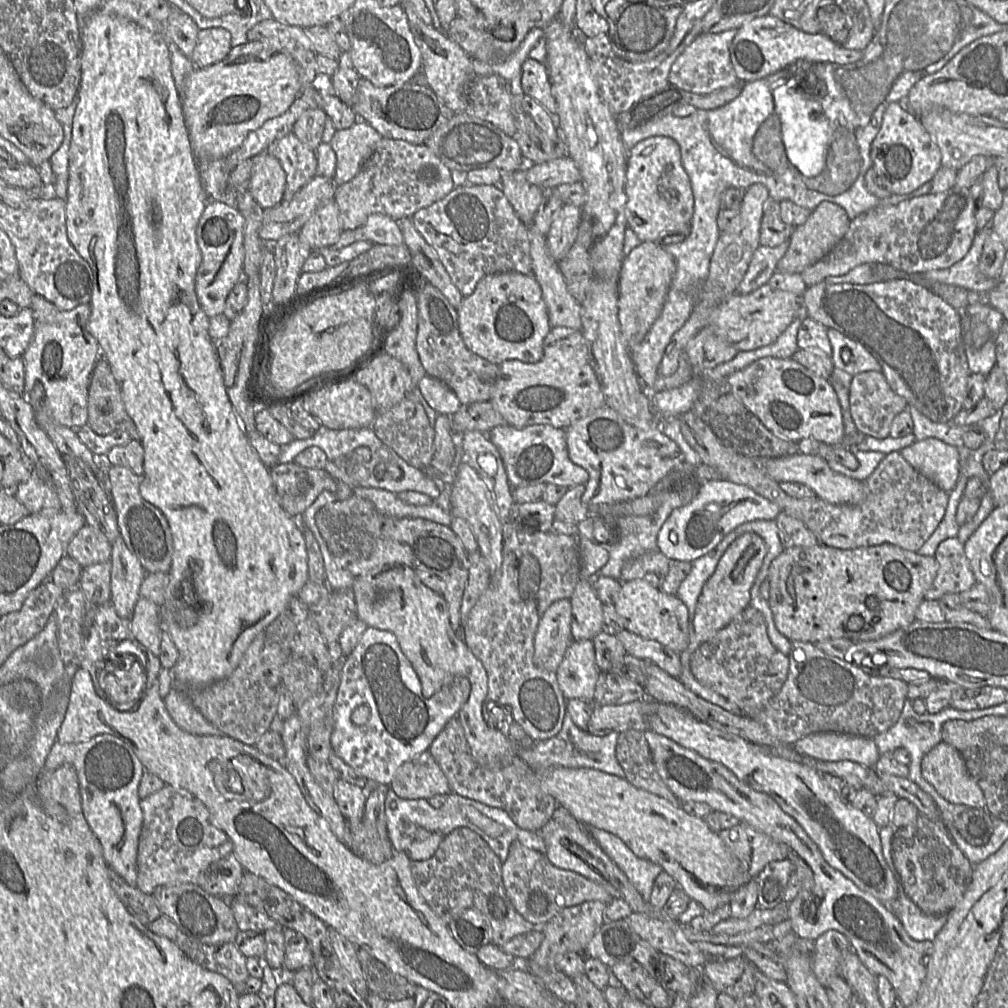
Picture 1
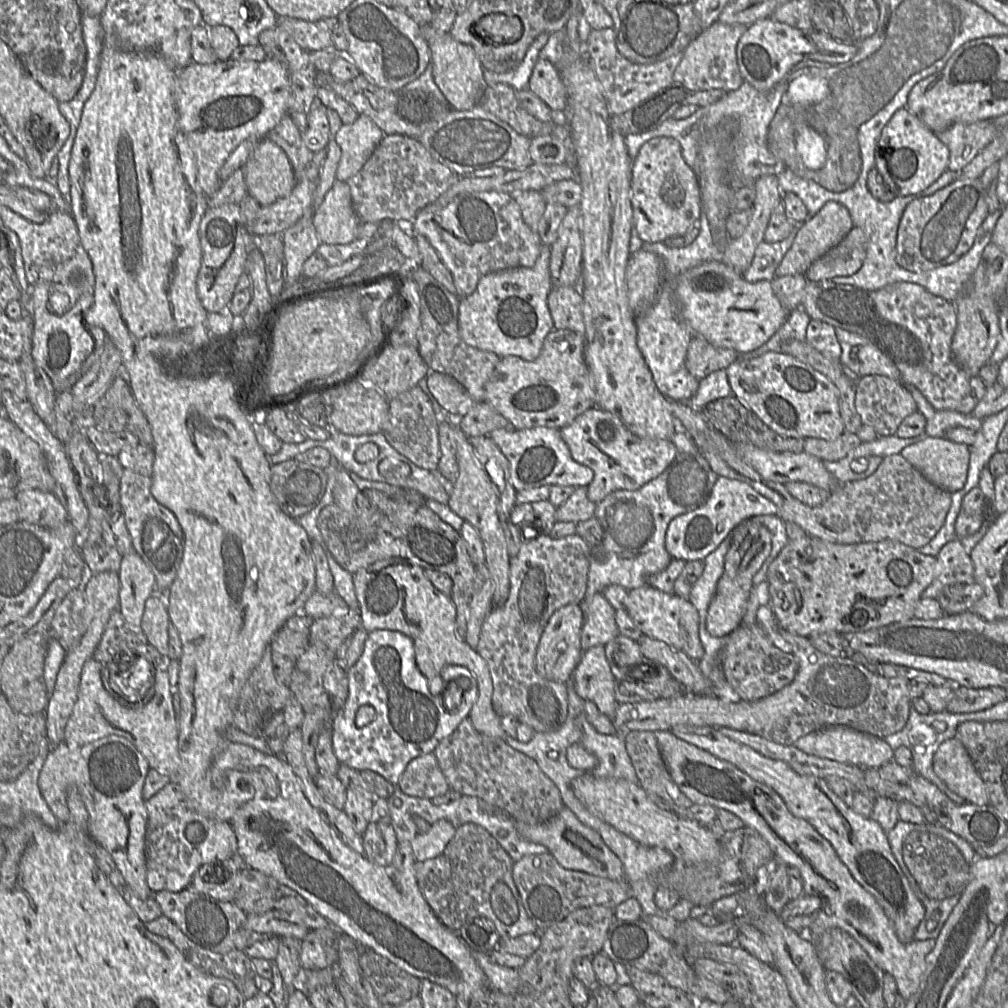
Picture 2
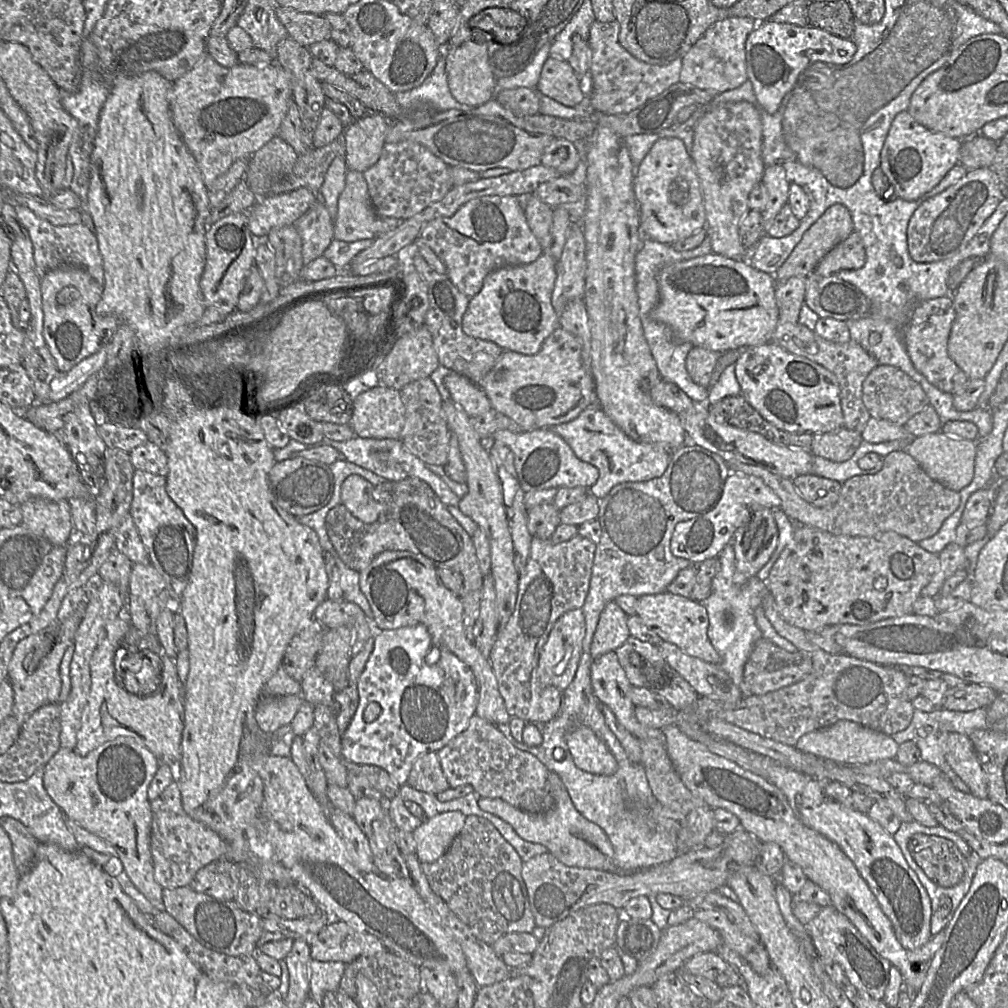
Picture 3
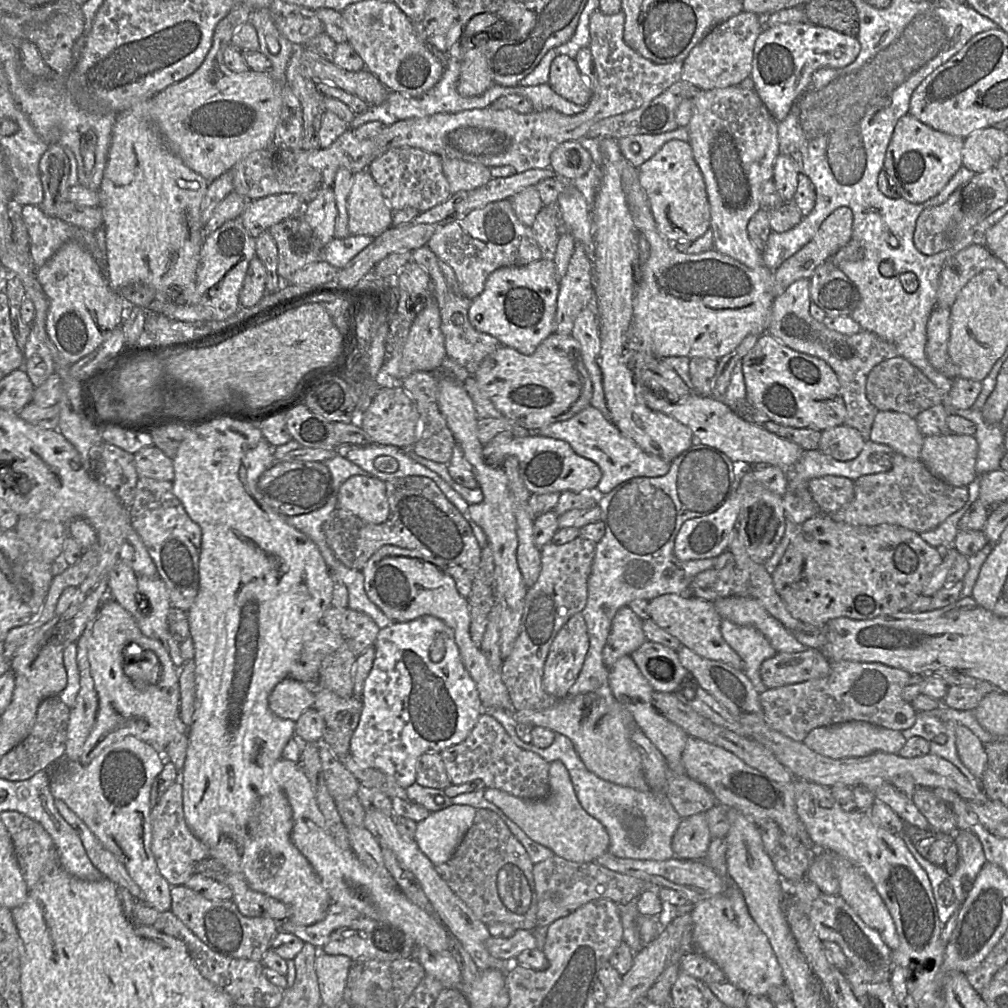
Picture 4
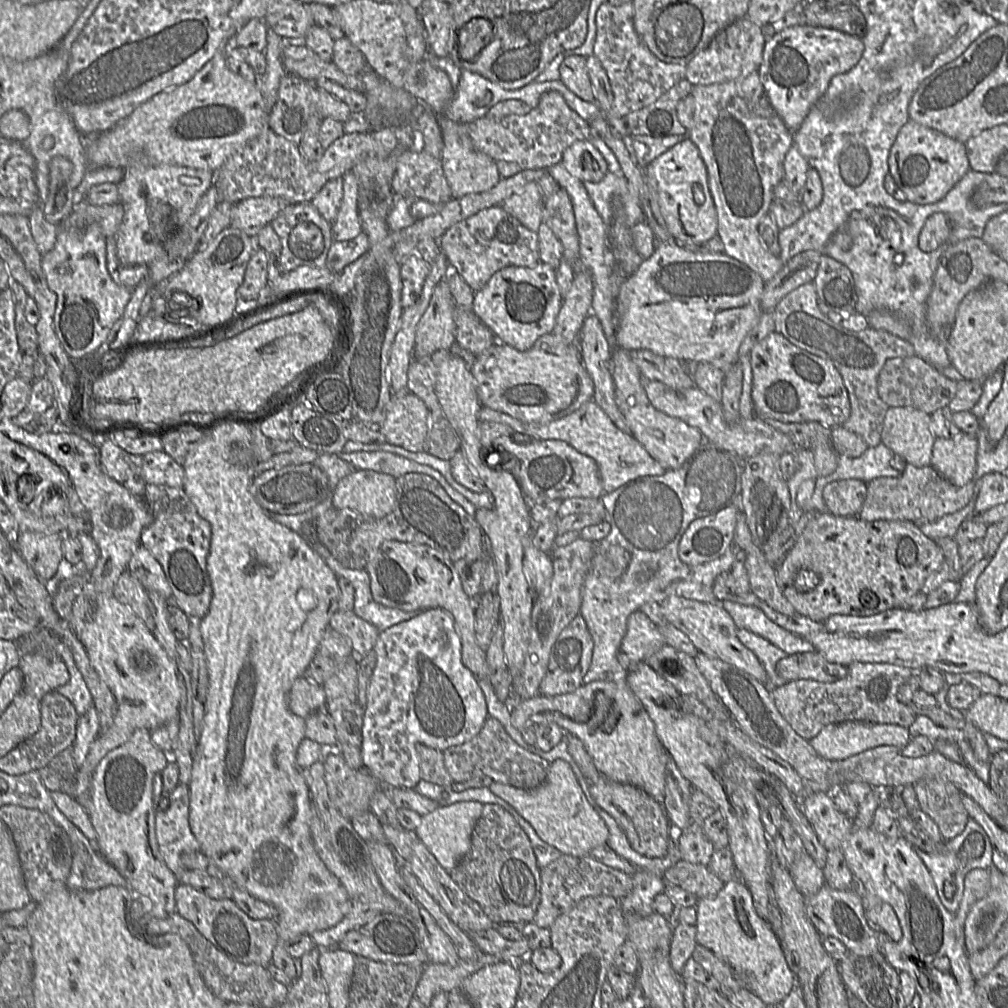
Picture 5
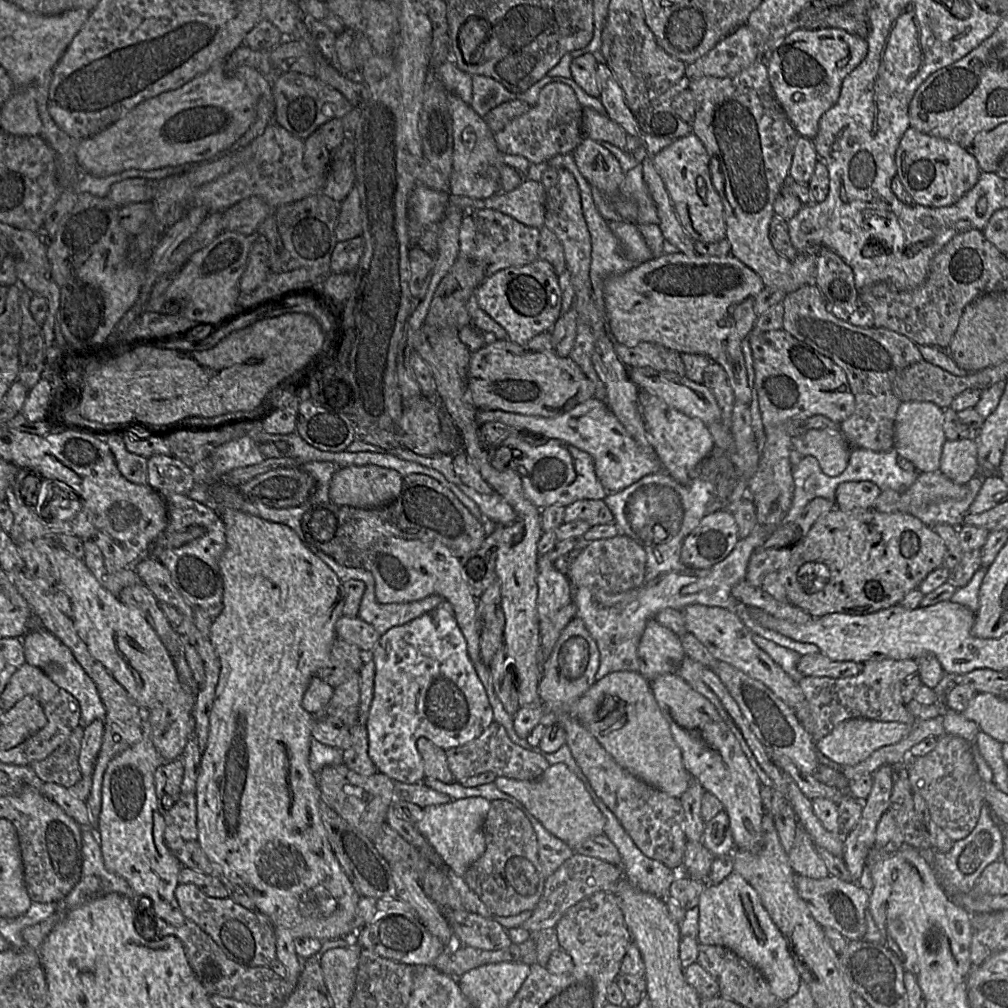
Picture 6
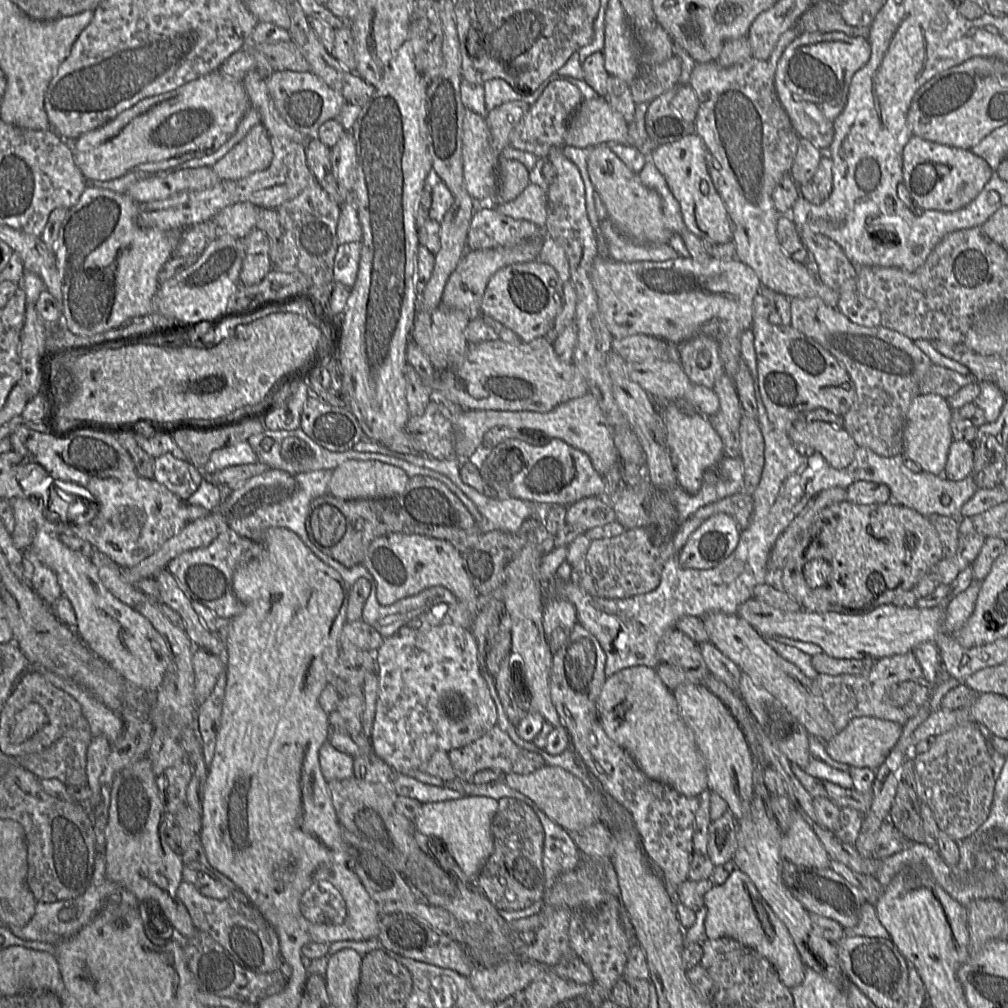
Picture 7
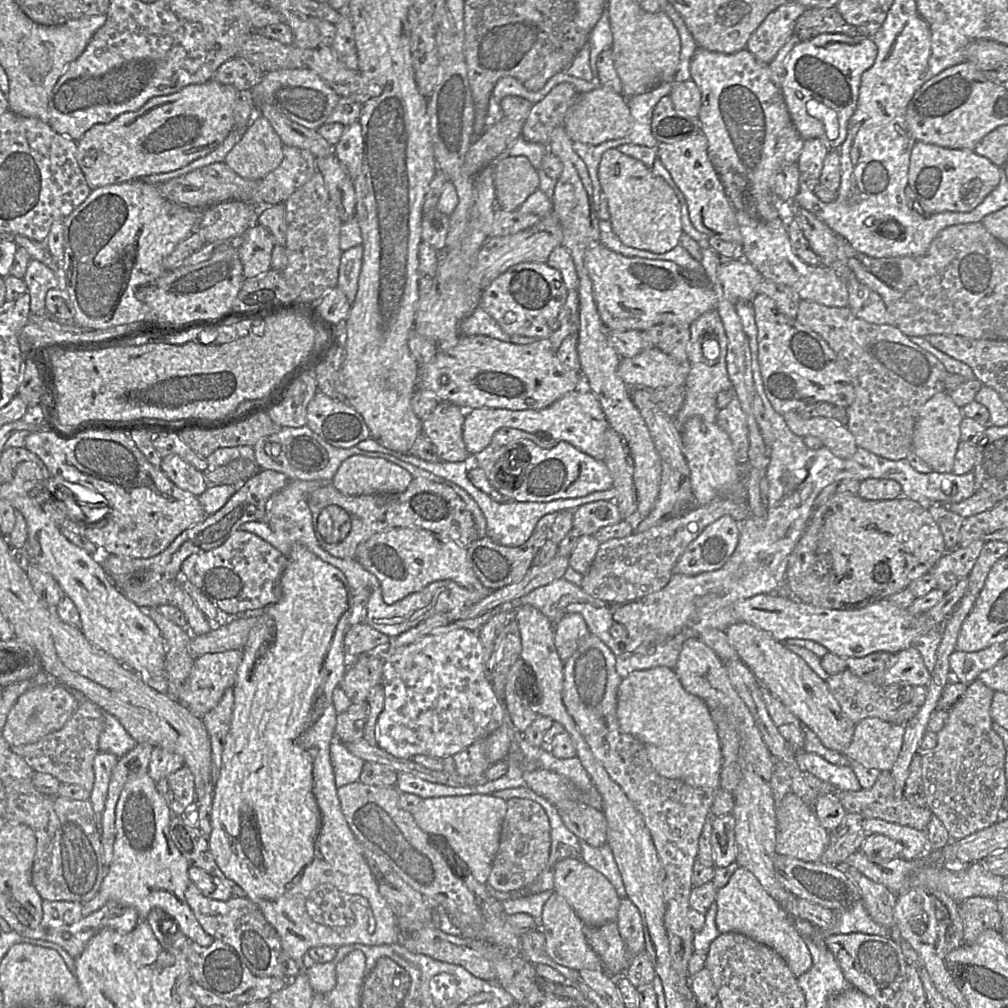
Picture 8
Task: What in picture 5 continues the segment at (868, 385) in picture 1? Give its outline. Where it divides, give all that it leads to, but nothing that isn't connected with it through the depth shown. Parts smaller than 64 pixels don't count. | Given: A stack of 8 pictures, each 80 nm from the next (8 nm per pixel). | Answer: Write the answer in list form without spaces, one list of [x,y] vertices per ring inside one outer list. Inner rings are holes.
[[[913,356],[887,360],[878,377],[878,394],[890,408],[911,407],[928,414],[947,407],[957,392],[958,381],[946,377],[923,359]]]

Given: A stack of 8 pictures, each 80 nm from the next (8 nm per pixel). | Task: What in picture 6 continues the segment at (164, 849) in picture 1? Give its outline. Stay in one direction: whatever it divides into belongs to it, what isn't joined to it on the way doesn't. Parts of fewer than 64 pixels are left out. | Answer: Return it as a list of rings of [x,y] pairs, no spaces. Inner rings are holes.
[[[181,793],[177,802],[163,813],[165,829],[163,833],[169,848],[175,841],[197,840],[197,809],[195,794]]]

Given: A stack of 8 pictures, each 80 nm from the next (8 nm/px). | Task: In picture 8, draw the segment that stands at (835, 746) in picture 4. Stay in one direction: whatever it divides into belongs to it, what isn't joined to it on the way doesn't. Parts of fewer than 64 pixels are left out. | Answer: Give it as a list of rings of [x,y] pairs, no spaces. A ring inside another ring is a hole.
[[[879,718],[856,723],[850,745],[842,753],[851,762],[881,772],[890,772],[903,745],[905,728]]]

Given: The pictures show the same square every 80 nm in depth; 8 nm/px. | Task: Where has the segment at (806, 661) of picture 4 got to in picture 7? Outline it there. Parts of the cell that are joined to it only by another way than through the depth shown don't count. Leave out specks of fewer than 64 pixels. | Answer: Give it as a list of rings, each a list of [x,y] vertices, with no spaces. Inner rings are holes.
[[[824,652],[812,656],[811,664],[819,674],[837,676],[867,675],[873,668],[876,660],[872,658],[863,659],[838,659],[825,654]]]

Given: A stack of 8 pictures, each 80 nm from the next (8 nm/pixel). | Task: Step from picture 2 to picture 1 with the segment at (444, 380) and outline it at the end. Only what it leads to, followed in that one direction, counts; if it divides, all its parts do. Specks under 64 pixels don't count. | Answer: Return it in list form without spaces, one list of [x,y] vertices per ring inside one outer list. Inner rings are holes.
[[[425,375],[417,385],[420,394],[438,414],[451,416],[462,405],[456,394],[442,381]]]

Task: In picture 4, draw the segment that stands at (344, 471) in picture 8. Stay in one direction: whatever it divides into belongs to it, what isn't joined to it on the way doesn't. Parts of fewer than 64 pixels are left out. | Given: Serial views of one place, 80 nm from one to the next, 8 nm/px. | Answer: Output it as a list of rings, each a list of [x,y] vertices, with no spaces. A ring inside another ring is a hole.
[[[373,475],[351,476],[339,489],[337,508],[352,512],[366,523],[386,521],[390,513],[386,482]]]

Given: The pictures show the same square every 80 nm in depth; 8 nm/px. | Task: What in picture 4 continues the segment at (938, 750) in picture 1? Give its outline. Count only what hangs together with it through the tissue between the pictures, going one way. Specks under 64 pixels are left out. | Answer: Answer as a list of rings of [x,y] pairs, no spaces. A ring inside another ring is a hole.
[[[956,727],[956,749],[963,765],[981,781],[987,764],[987,753],[981,740],[967,727]]]

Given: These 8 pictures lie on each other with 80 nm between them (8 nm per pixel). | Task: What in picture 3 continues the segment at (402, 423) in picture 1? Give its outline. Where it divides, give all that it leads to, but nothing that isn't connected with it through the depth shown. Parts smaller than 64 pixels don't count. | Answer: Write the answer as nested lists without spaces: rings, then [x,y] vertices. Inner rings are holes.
[[[427,377],[411,382],[399,391],[405,407],[405,422],[399,440],[423,463],[444,466],[449,453],[450,431],[443,414],[442,398],[436,384]]]

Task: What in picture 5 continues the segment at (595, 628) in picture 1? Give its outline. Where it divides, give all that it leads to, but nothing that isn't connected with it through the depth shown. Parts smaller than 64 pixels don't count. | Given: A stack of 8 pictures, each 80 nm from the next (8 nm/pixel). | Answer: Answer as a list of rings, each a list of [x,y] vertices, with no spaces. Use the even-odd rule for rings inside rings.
[[[635,611],[628,617],[627,631],[618,651],[620,665],[629,670],[665,645],[658,626],[646,614]]]

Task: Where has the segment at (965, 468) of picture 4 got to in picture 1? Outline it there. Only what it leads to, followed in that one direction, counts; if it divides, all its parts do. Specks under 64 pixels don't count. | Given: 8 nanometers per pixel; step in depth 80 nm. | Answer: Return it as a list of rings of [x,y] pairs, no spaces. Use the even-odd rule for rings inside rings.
[[[936,438],[916,441],[900,454],[920,474],[945,492],[951,492],[961,473],[957,448]]]

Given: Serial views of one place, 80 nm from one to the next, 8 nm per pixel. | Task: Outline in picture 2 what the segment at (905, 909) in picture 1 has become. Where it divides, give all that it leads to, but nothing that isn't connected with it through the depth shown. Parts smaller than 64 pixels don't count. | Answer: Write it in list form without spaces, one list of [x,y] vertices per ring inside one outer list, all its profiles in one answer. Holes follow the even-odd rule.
[[[917,894],[917,896],[925,907],[925,915],[914,933],[914,940],[936,940],[961,895],[942,901],[932,900],[924,894]]]

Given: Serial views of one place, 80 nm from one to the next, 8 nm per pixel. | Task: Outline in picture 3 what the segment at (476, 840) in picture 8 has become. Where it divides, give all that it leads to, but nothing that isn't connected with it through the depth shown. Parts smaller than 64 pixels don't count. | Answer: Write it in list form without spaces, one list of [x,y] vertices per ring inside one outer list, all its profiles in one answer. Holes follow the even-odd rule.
[[[460,811],[440,813],[426,819],[413,831],[416,842],[416,856],[421,863],[434,862],[449,848],[461,831],[466,816]]]

